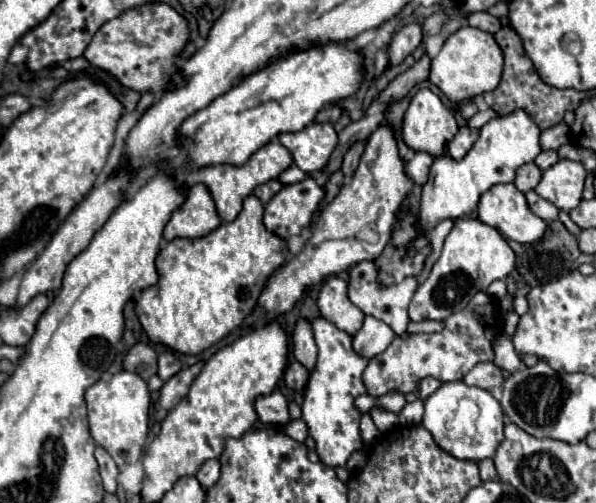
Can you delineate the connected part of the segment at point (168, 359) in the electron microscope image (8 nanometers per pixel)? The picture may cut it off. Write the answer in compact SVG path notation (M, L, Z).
M165 351L165 353L159 355L159 371L157 371L157 375L159 375L163 381L171 379L171 377L173 377L175 373L179 373L181 369L183 369L181 361L179 361L171 351Z

